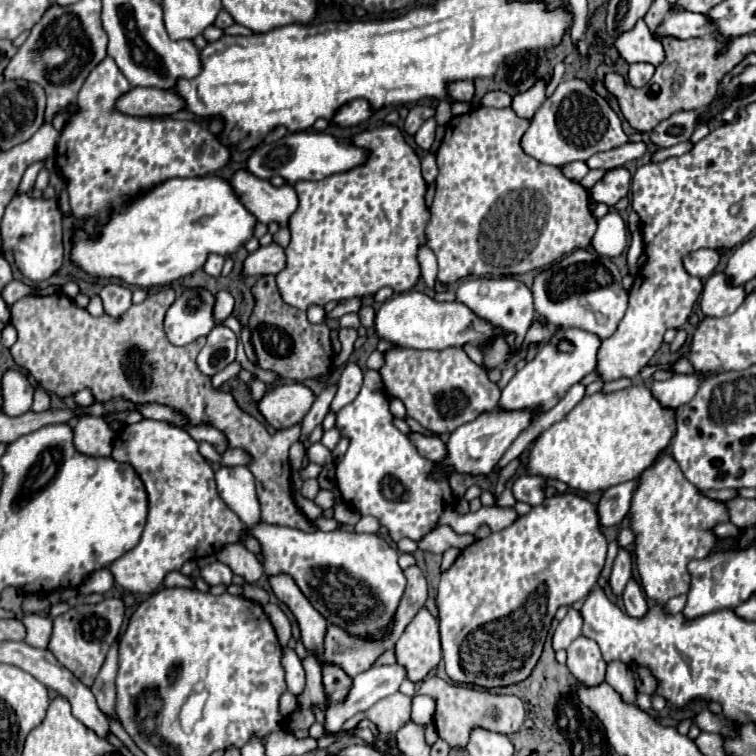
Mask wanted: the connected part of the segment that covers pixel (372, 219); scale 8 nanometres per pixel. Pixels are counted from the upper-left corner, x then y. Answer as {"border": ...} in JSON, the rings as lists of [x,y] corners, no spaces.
{"border":[[[384,125],[374,131],[364,131],[352,137],[356,145],[372,149],[368,165],[326,177],[324,181],[300,181],[294,185],[300,207],[292,215],[290,233],[292,241],[286,247],[288,265],[276,275],[280,293],[288,305],[308,309],[308,305],[326,305],[330,301],[368,297],[382,287],[392,287],[394,293],[404,293],[420,279],[420,265],[416,259],[418,247],[424,245],[424,229],[430,211],[424,205],[426,181],[420,173],[420,159],[404,141],[404,135],[394,125]]]}

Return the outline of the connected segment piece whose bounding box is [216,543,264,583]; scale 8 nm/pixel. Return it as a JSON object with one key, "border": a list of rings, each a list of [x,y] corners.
{"border":[[[241,543],[228,544],[226,549],[222,549],[220,553],[216,553],[217,559],[226,563],[236,575],[244,577],[246,583],[256,583],[264,571],[260,561],[256,559],[256,555],[248,549],[244,549]]]}

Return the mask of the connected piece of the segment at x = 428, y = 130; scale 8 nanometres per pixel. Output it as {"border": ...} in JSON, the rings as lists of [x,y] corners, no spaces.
{"border":[[[430,117],[430,119],[420,127],[420,131],[414,135],[416,145],[418,145],[420,149],[430,149],[430,145],[434,143],[434,131],[436,131],[436,119]]]}

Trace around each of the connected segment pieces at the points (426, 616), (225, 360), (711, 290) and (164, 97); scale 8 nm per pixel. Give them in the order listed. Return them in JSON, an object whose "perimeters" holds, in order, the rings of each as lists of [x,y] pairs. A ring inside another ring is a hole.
{"perimeters":[[[[422,607],[396,643],[398,663],[406,667],[412,683],[422,681],[440,661],[440,633],[438,623],[426,607]]],[[[216,325],[208,333],[208,343],[198,353],[200,373],[212,377],[226,365],[230,365],[236,357],[236,345],[238,345],[236,333],[226,325]]],[[[714,273],[704,285],[700,307],[706,317],[724,317],[734,313],[744,297],[742,287],[734,287],[724,273]]],[[[132,87],[116,107],[126,115],[172,115],[186,109],[186,101],[172,91]]]]}

